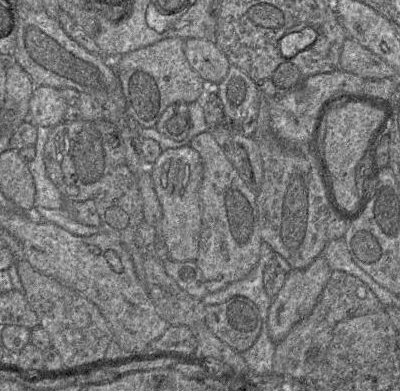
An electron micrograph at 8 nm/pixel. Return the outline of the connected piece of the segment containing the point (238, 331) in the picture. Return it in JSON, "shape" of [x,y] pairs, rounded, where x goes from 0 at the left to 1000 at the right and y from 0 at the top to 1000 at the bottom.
{"shape":[[[608,757],[513,783],[513,826],[538,859],[595,903],[635,880],[655,836],[643,783]]]}

